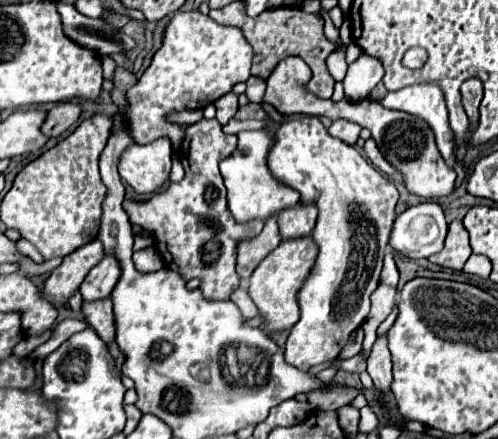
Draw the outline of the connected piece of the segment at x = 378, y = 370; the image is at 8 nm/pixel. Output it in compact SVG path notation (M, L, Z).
M387 335L377 337L377 341L371 347L371 353L367 357L367 373L371 375L375 387L381 393L389 393L389 383L391 383L391 359L389 359L389 349L387 349Z

